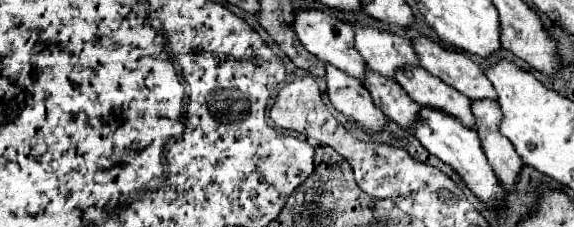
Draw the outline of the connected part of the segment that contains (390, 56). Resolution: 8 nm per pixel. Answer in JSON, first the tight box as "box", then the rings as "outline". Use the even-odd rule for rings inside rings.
{"box":[352,22,418,78],"outline":[[[364,22],[352,24],[354,28],[354,46],[364,58],[364,62],[380,72],[382,76],[394,78],[394,70],[418,64],[418,58],[414,56],[414,48],[408,40],[400,38],[392,32],[382,32],[378,28],[372,28]]]}

